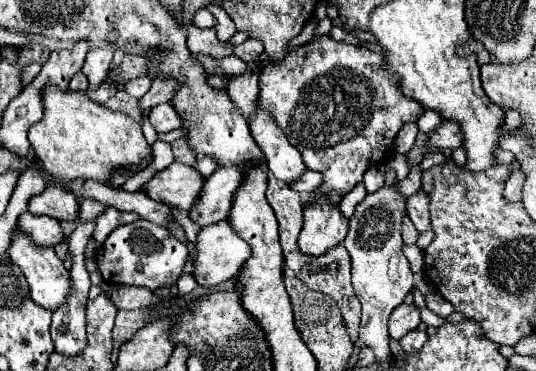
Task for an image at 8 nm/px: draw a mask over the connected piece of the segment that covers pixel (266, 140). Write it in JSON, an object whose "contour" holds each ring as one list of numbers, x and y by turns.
{"contour":[[255,110,249,120,249,128,255,142,263,150,267,166,275,178,291,184,307,172,299,150,289,144,289,140,275,126,269,114,263,114,263,110]]}

